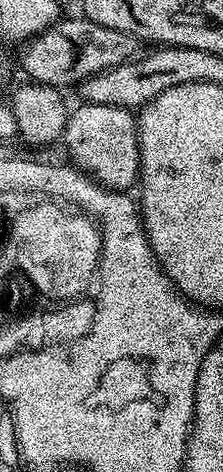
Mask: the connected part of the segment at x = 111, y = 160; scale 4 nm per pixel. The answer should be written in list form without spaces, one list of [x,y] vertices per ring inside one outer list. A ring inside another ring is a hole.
[[[81,102],[80,107],[71,108],[62,147],[77,163],[85,175],[95,179],[99,186],[108,191],[131,192],[140,177],[140,138],[136,132],[137,116],[127,107],[94,105]]]

